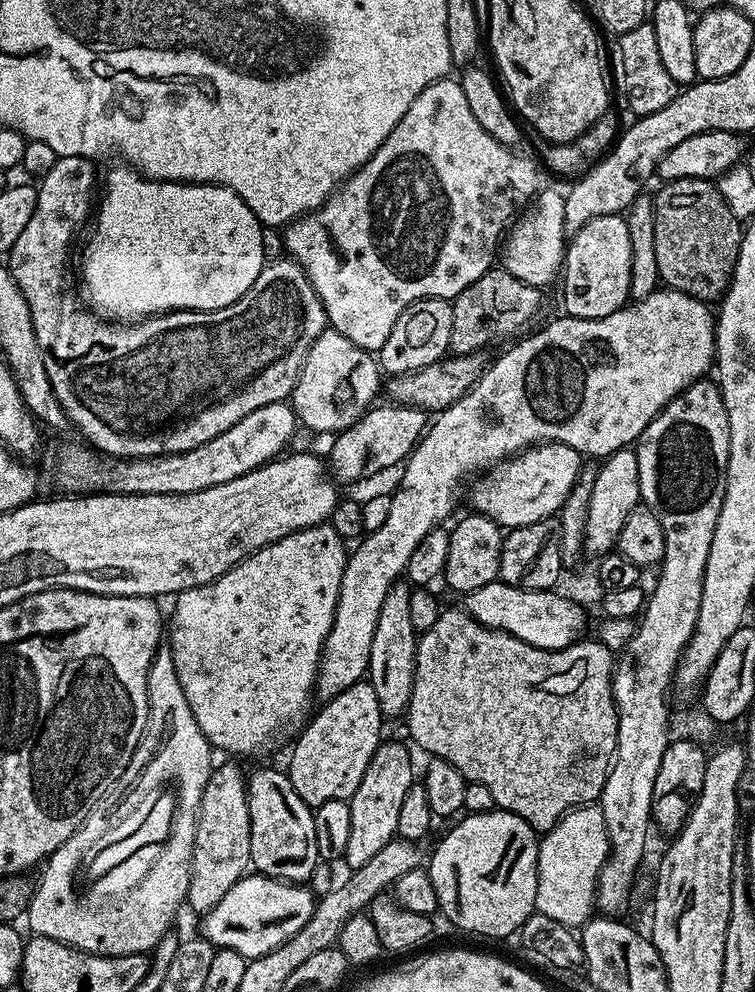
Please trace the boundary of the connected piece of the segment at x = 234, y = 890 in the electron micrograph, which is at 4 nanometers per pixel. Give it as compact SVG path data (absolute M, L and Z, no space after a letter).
M246 874L214 906L214 910L203 913L199 935L216 950L229 948L245 960L256 960L270 954L282 942L294 938L298 930L310 921L317 901L308 886L290 884L286 880L275 880L269 876Z

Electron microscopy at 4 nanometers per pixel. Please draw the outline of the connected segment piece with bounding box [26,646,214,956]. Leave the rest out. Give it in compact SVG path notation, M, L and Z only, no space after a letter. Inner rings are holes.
M169 647L157 649L148 672L147 694L148 726L132 752L130 764L111 791L92 807L83 826L57 852L48 857L43 865L45 868L40 876L40 884L38 880L26 913L26 921L28 920L35 935L54 938L72 948L96 952L100 956L151 953L157 942L173 927L176 911L180 904L182 908L188 895L184 884L180 884L180 880L184 880L184 856L190 856L188 844L184 844L184 832L188 832L188 828L196 828L196 824L188 824L184 816L193 816L192 802L201 798L214 767L211 744L199 729L190 704L186 701ZM84 856L96 856L96 860L88 860L88 864L92 864L92 876L96 876L96 872L104 872L104 888L124 888L124 884L132 884L132 880L136 880L136 876L140 876L140 872L148 868L148 860L156 860L156 856L160 856L160 864L156 864L156 872L148 876L148 884L144 884L140 900L136 900L132 908L124 908L124 916L116 912L116 916L108 916L108 920L104 920L104 916L84 916L84 908L76 908L77 901L72 900L72 872L76 872L76 860L84 860Z

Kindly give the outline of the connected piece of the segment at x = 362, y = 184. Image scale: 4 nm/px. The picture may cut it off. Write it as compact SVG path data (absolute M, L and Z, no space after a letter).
M459 79L436 80L429 88L422 90L422 94L414 98L414 102L410 102L410 110L402 114L402 122L398 122L398 126L390 130L386 142L382 142L382 146L378 146L376 153L332 193L332 197L320 207L320 211L309 212L299 220L293 220L283 229L284 244L288 247L287 255L300 264L304 273L310 278L326 310L329 325L335 328L338 334L350 338L354 346L364 348L373 354L379 353L386 338L390 338L390 330L394 330L394 322L398 322L401 314L414 301L447 300L451 302L458 294L462 294L462 290L466 290L466 286L478 282L482 274L486 274L494 267L498 260L498 249L517 215L516 204L527 205L541 187L540 176L536 173L538 164L535 159L532 160L519 156L509 145L490 138L490 134L482 130L478 118L474 118L470 105L466 103L466 94L462 94Z

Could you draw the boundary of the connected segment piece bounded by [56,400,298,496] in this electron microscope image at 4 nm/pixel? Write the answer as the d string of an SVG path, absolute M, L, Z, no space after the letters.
M279 400L258 406L258 410L234 422L230 430L222 430L218 438L210 438L210 442L202 442L202 446L194 446L194 450L189 452L169 456L108 458L103 464L95 451L72 444L64 452L56 480L64 484L63 491L68 494L194 494L198 490L210 490L210 486L222 486L222 482L234 482L234 478L242 478L250 474L250 470L277 459L287 449L284 447L291 442L296 428L298 421L291 403Z

